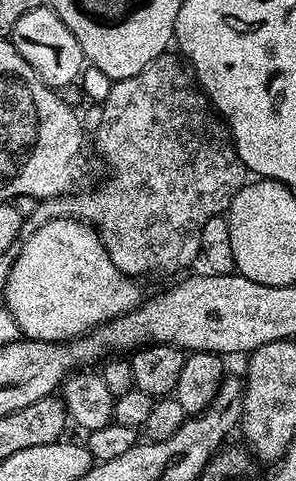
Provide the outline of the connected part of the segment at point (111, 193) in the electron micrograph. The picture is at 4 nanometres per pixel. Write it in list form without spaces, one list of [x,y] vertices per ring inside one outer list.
[[[168,52],[157,56],[157,60],[153,60],[145,68],[141,68],[141,72],[137,72],[137,76],[112,81],[111,91],[108,98],[101,104],[101,110],[103,110],[103,115],[99,118],[99,131],[95,134],[95,146],[103,153],[103,162],[111,169],[112,178],[105,179],[92,194],[79,194],[76,198],[60,196],[40,201],[36,205],[37,208],[33,209],[31,213],[26,213],[19,233],[20,239],[28,238],[49,220],[76,218],[97,228],[99,237],[103,239],[103,244],[107,247],[109,260],[113,260],[117,269],[122,274],[126,274],[128,278],[139,280],[142,279],[142,274],[175,274],[178,270],[185,269],[194,258],[200,257],[199,237],[201,228],[205,228],[205,220],[222,215],[226,211],[227,207],[231,205],[233,196],[248,181],[249,171],[237,156],[235,144],[231,141],[231,135],[226,125],[217,120],[217,115],[211,103],[208,102],[206,94],[197,89],[188,67],[174,53]]]

